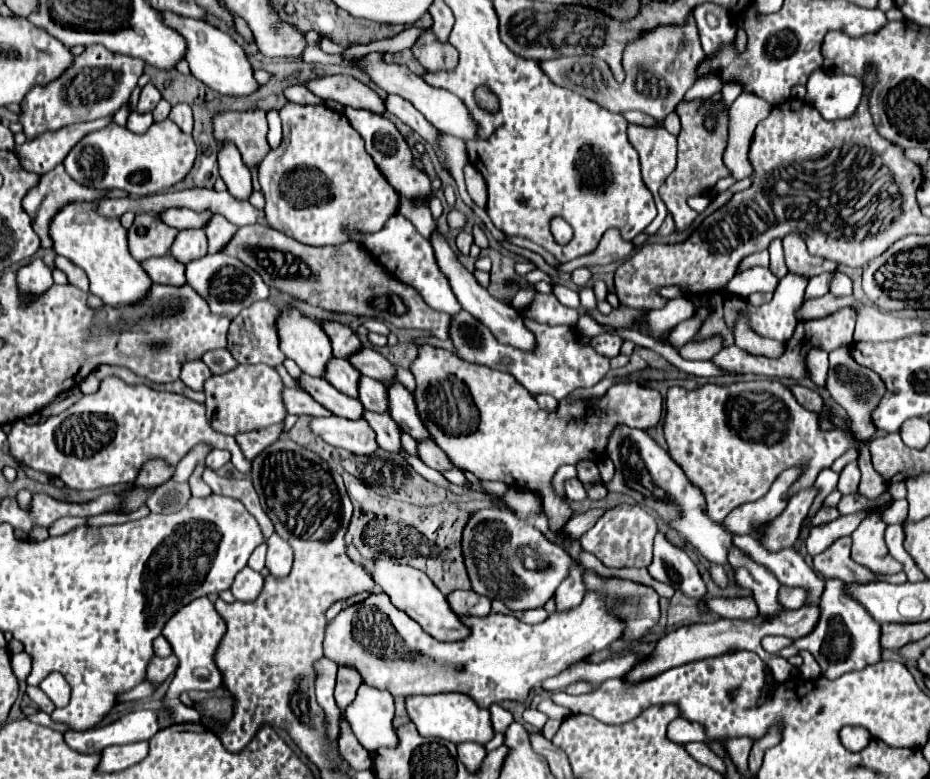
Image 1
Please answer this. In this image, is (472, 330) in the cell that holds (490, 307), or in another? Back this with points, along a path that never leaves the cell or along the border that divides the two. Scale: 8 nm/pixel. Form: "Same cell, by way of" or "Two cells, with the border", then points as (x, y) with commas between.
Two cells, with the border (463, 309), (467, 310), (476, 320), (484, 323), (484, 326), (487, 326), (487, 329), (492, 331), (498, 342), (526, 351)

